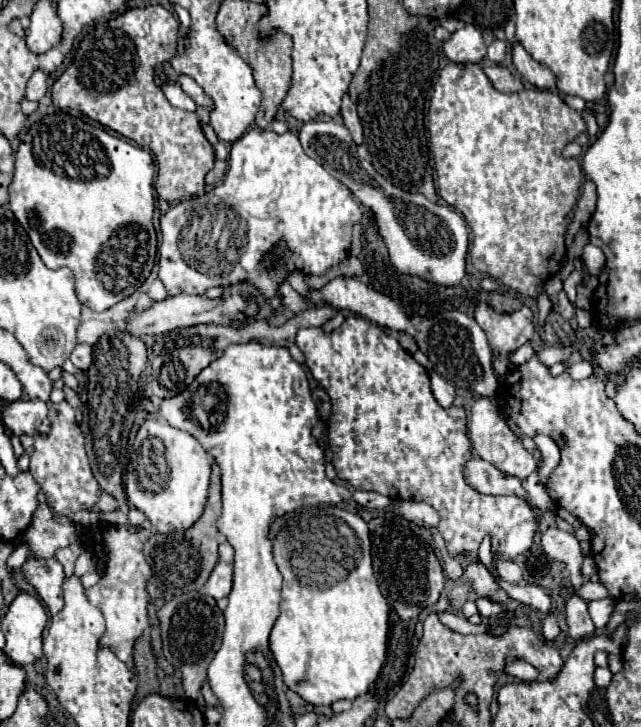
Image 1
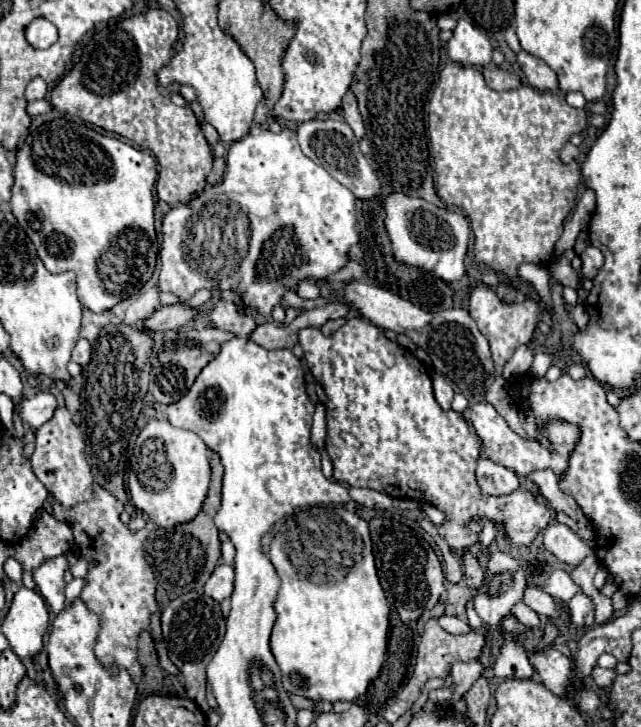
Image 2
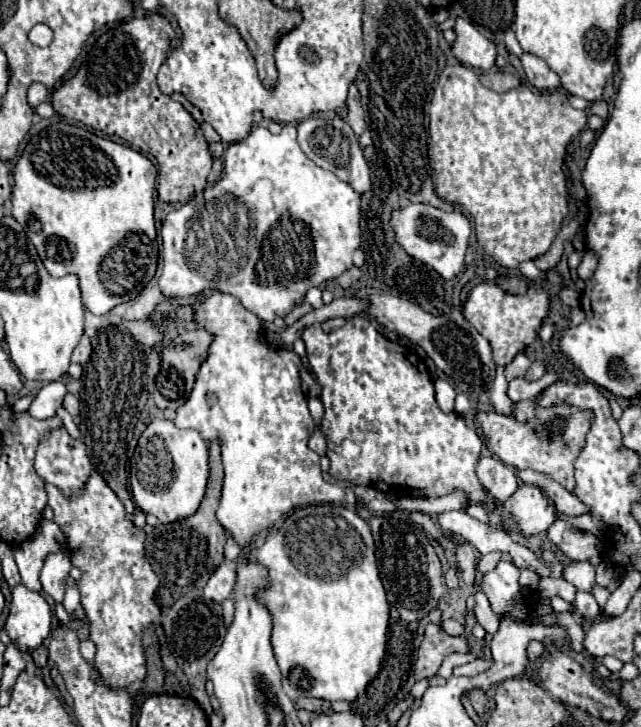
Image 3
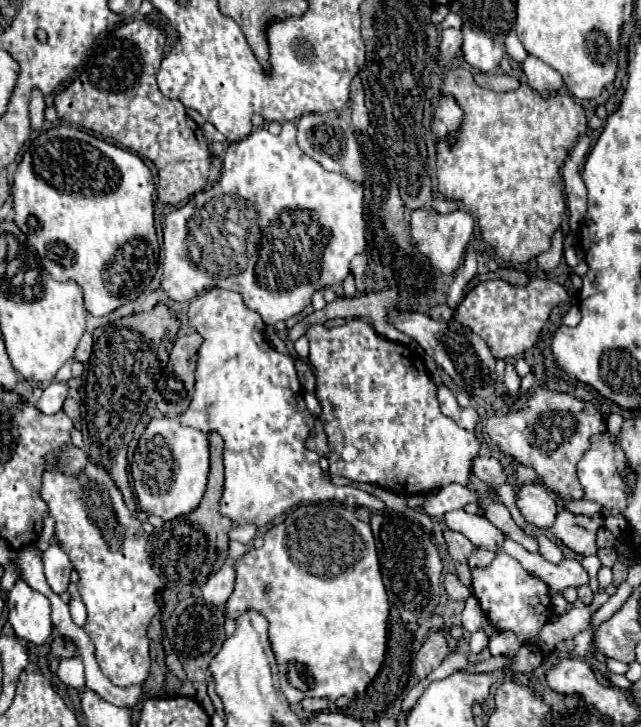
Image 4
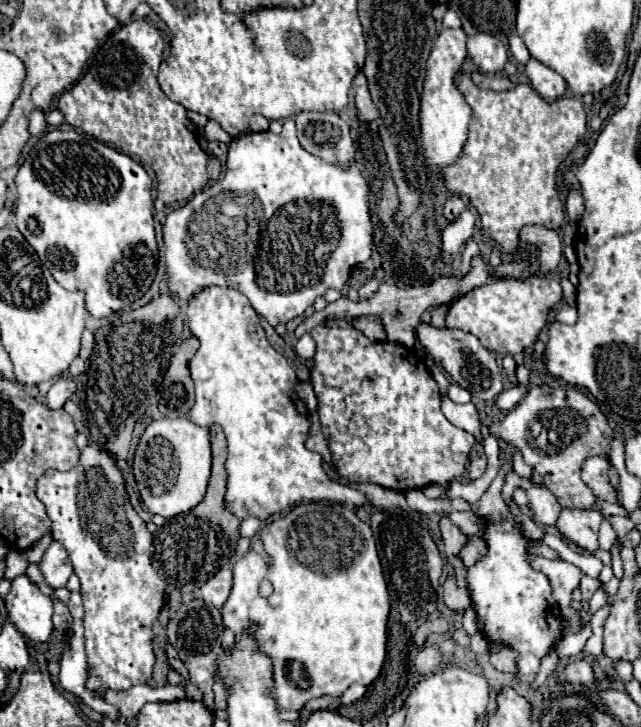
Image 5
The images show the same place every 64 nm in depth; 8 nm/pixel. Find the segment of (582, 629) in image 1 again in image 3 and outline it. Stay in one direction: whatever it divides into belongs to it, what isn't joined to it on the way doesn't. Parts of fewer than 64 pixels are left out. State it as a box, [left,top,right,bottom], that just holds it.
[574,590,600,618]

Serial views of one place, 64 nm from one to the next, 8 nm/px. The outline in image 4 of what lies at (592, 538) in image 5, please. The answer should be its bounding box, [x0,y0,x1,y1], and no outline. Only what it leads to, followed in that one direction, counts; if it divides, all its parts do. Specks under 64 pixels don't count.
[552,508,604,556]

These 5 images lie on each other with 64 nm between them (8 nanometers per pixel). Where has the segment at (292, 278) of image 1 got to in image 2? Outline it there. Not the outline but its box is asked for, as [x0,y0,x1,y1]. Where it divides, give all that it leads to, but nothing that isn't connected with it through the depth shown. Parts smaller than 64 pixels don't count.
[298,280,320,300]

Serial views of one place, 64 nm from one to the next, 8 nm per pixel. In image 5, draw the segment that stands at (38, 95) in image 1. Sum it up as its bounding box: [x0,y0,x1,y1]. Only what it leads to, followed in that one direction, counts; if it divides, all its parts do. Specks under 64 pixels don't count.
[30,112,46,136]

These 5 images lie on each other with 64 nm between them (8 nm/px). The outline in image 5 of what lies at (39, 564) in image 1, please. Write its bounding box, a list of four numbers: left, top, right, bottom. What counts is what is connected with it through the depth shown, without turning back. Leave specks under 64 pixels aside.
[40,540,72,588]

